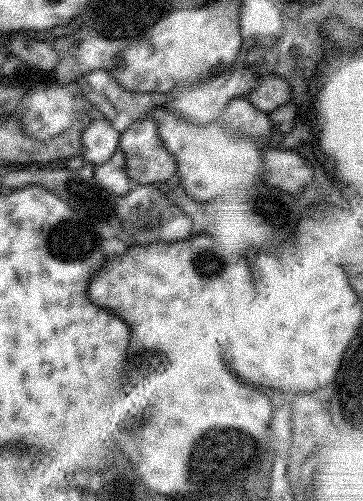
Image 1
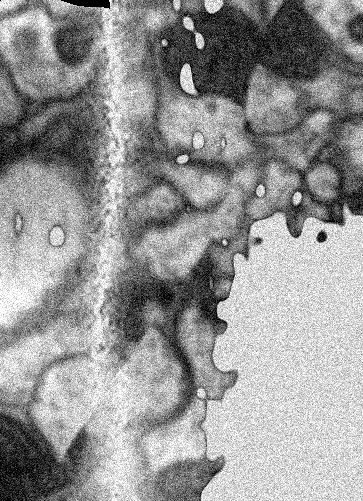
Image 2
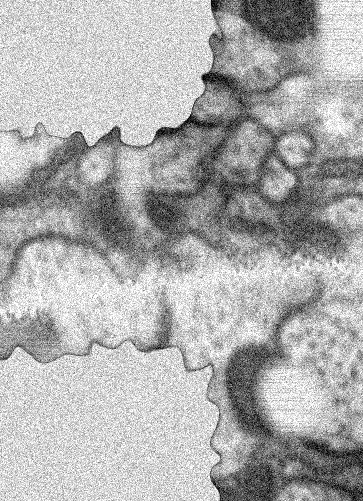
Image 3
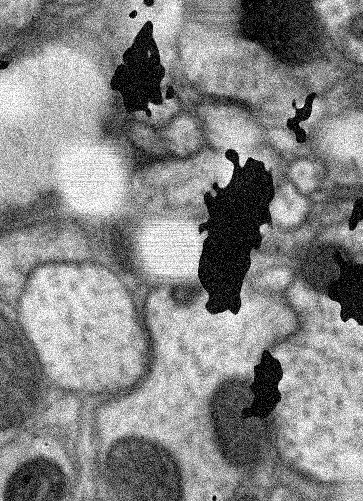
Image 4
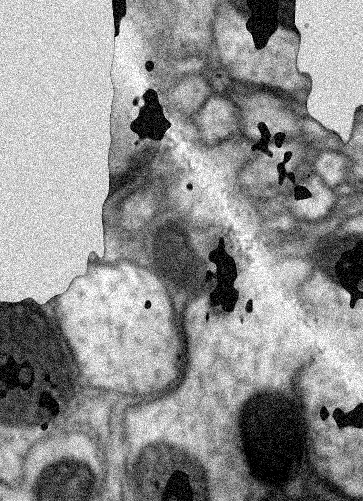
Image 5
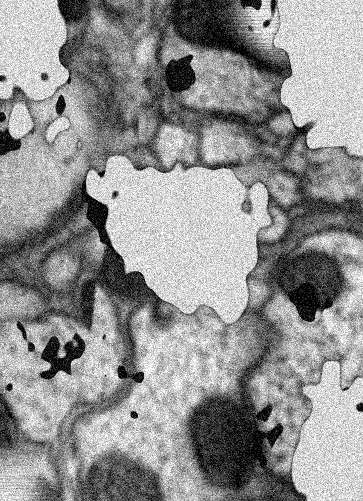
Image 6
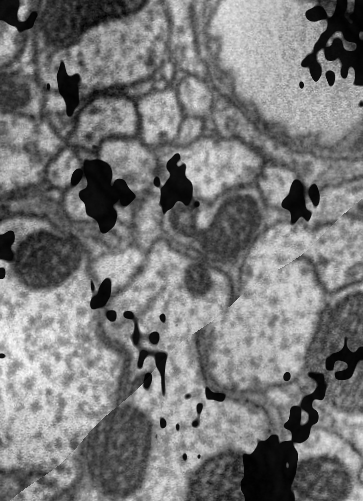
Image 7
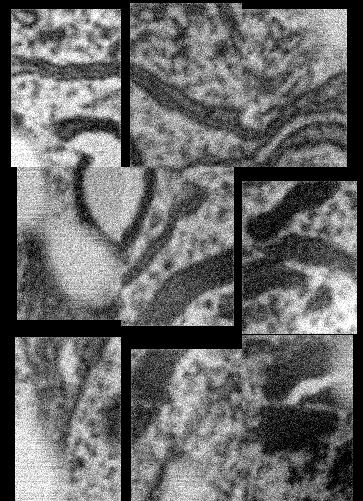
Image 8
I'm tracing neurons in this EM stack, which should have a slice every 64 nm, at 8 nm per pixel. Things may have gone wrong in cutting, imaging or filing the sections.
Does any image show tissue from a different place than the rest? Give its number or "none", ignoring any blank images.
8

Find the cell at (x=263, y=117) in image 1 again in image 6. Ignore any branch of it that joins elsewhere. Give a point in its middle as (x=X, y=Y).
(x=175, y=147)

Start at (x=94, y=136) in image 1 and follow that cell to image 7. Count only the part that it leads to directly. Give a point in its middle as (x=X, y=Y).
(x=62, y=172)

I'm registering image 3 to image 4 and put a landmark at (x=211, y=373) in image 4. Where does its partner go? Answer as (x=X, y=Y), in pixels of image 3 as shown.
(x=226, y=344)

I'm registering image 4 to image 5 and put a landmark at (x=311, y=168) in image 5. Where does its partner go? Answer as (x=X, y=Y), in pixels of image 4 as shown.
(x=283, y=178)

